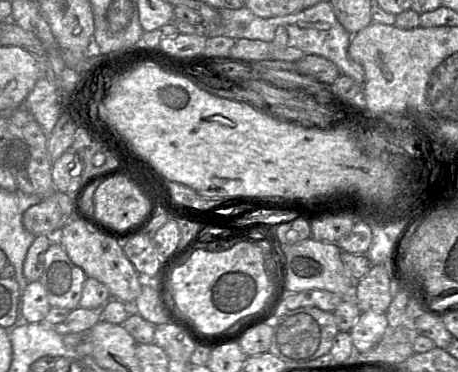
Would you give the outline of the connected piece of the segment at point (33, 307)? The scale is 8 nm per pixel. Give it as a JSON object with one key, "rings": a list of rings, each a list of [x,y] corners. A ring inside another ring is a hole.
{"rings":[[[40,281],[29,282],[20,296],[21,320],[26,323],[43,323],[50,307]]]}

